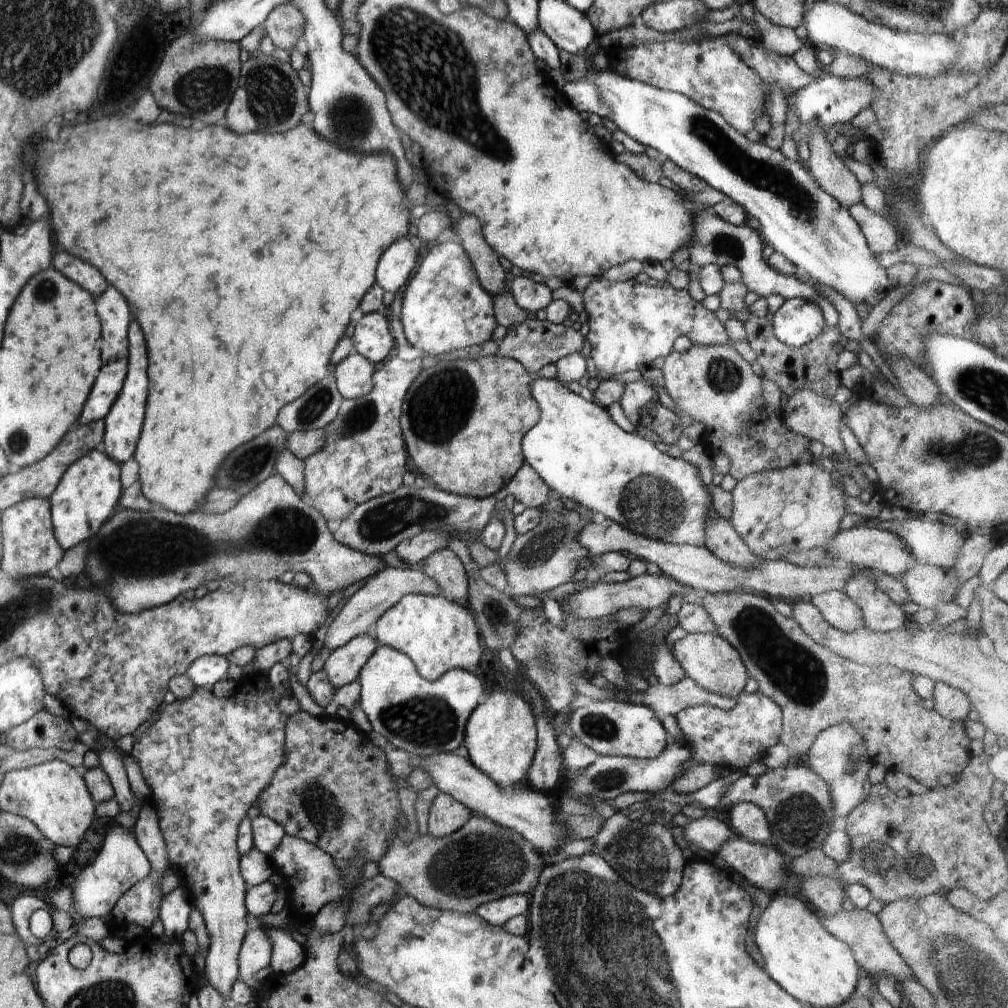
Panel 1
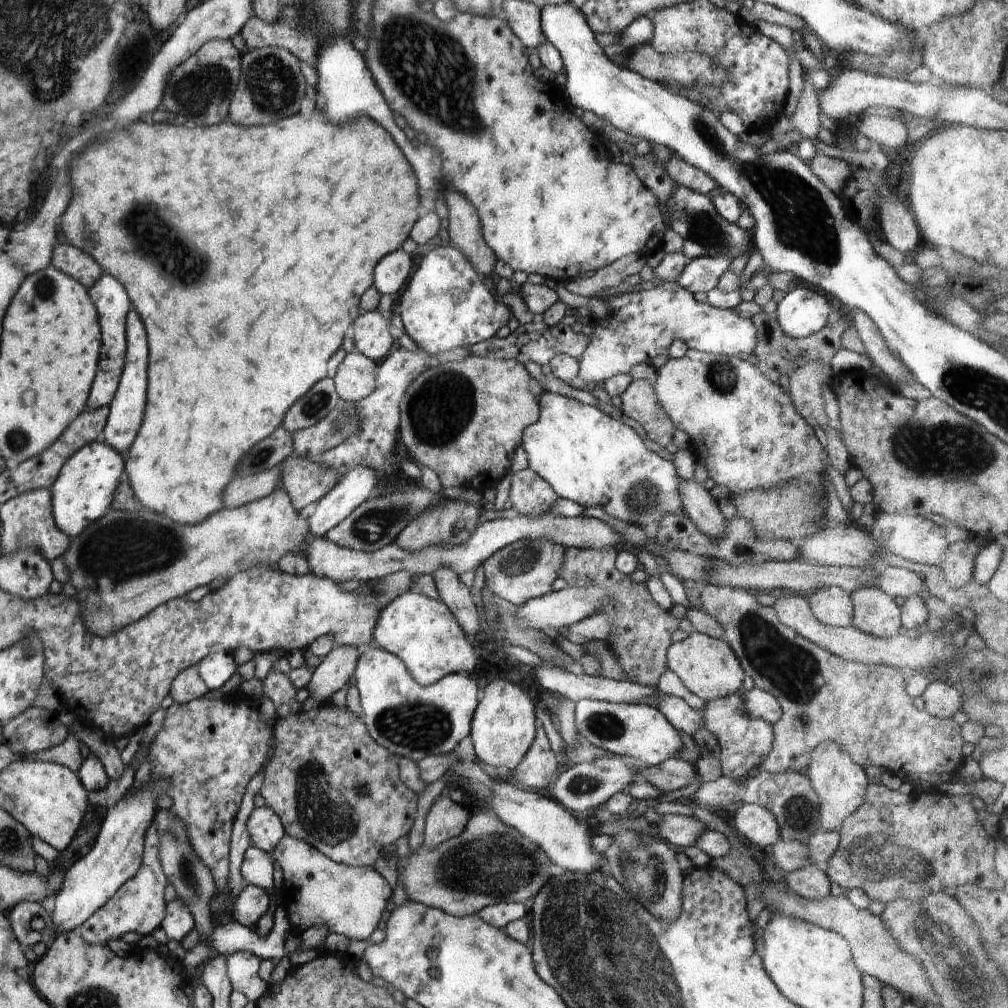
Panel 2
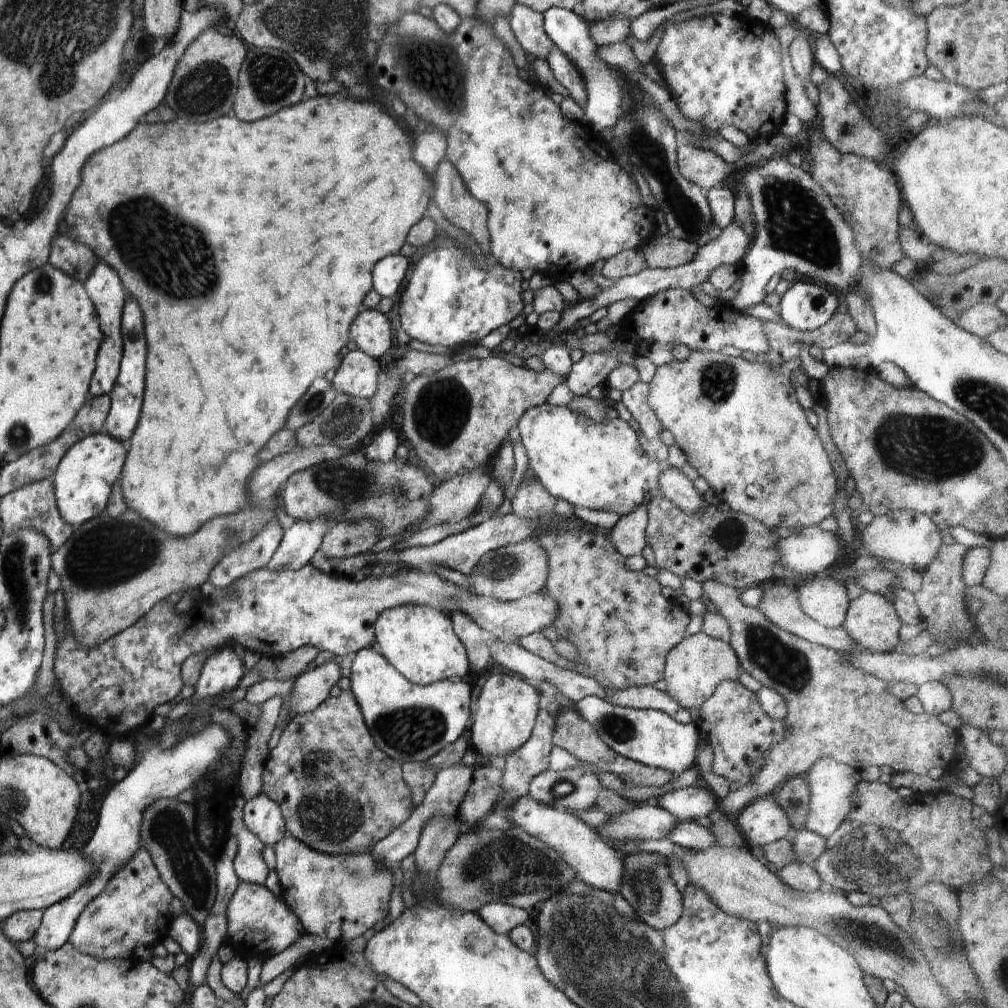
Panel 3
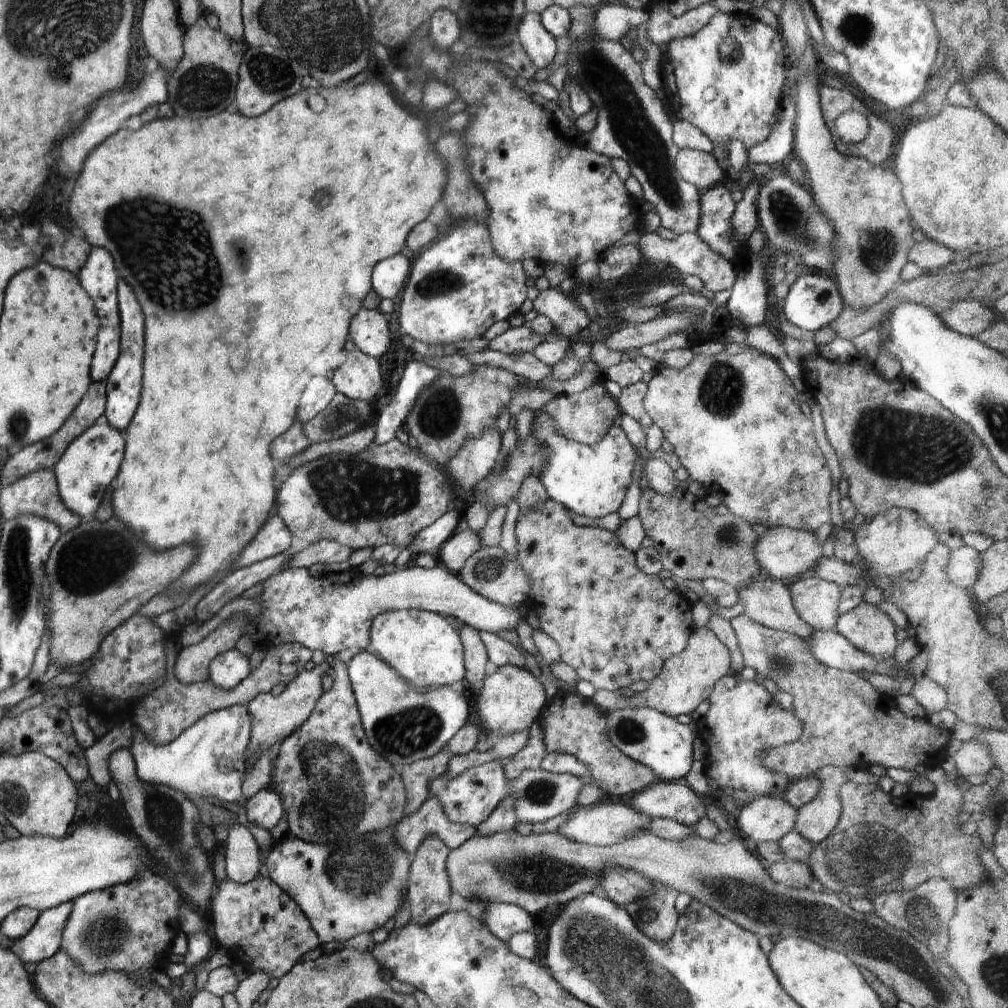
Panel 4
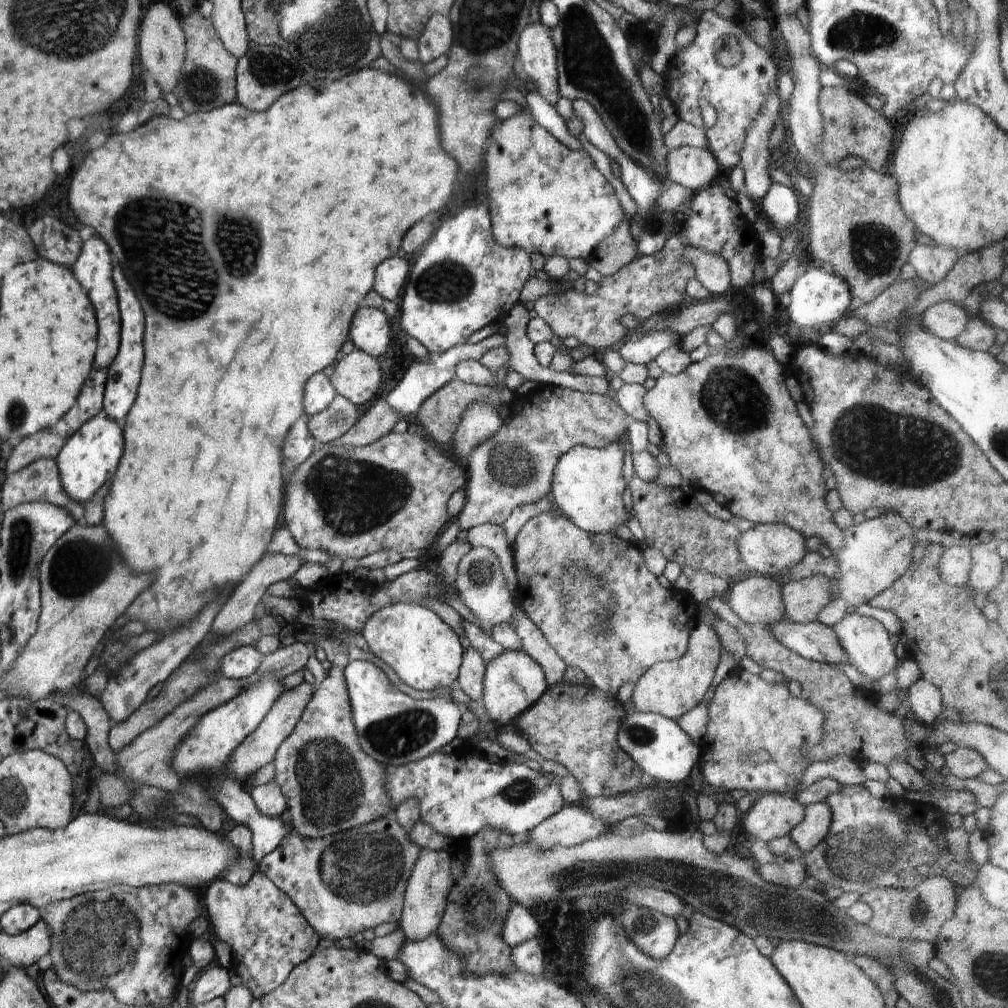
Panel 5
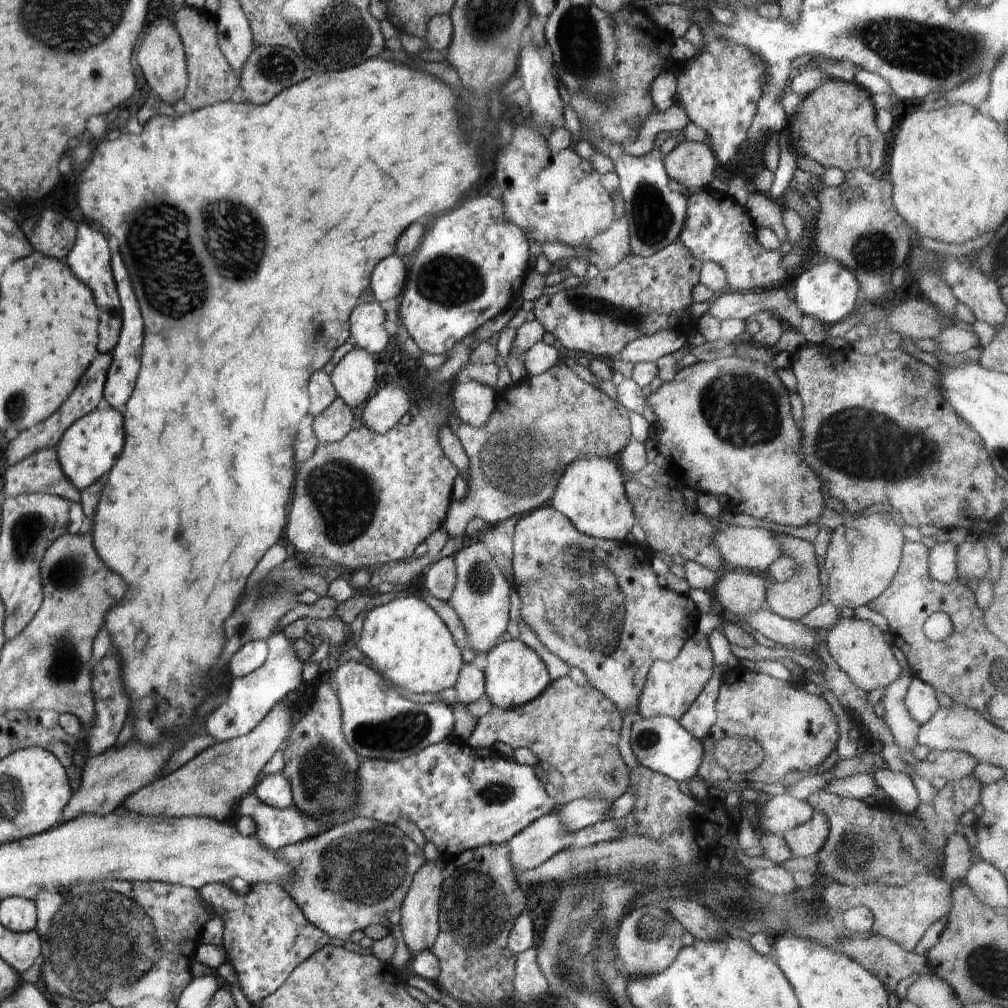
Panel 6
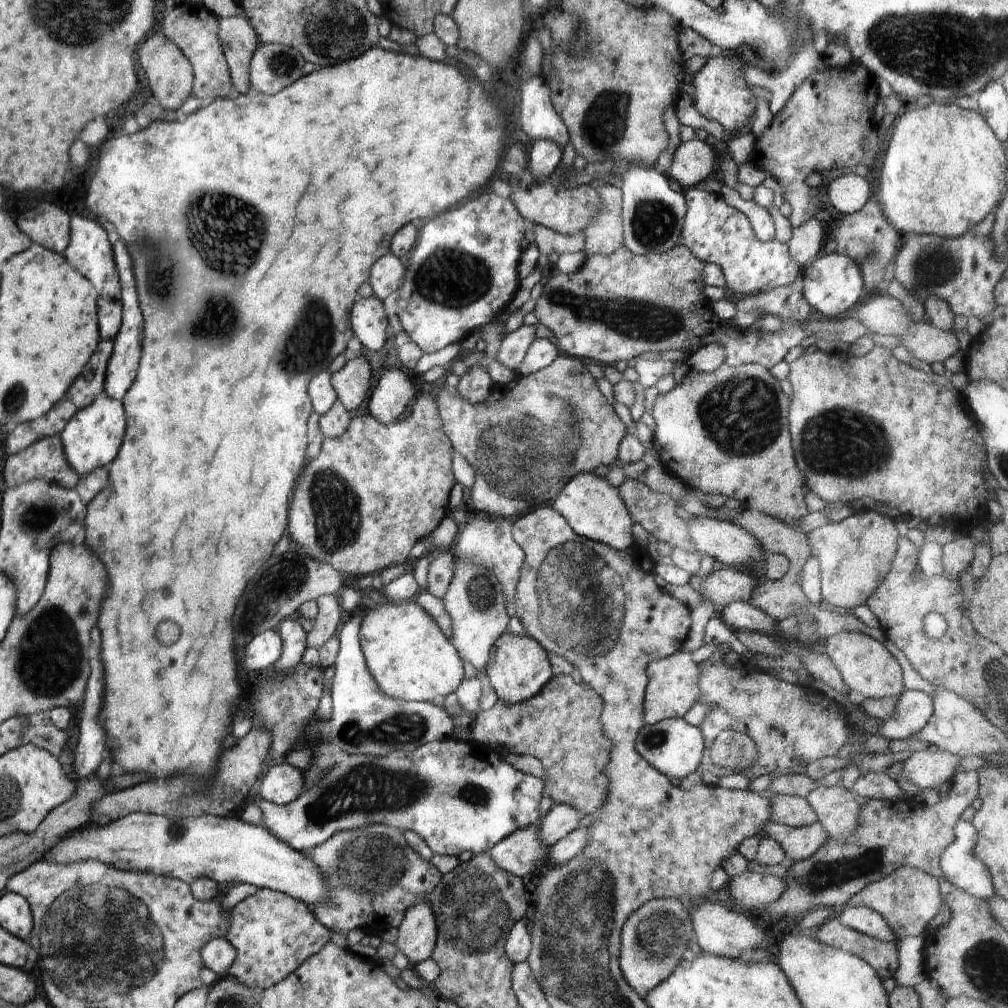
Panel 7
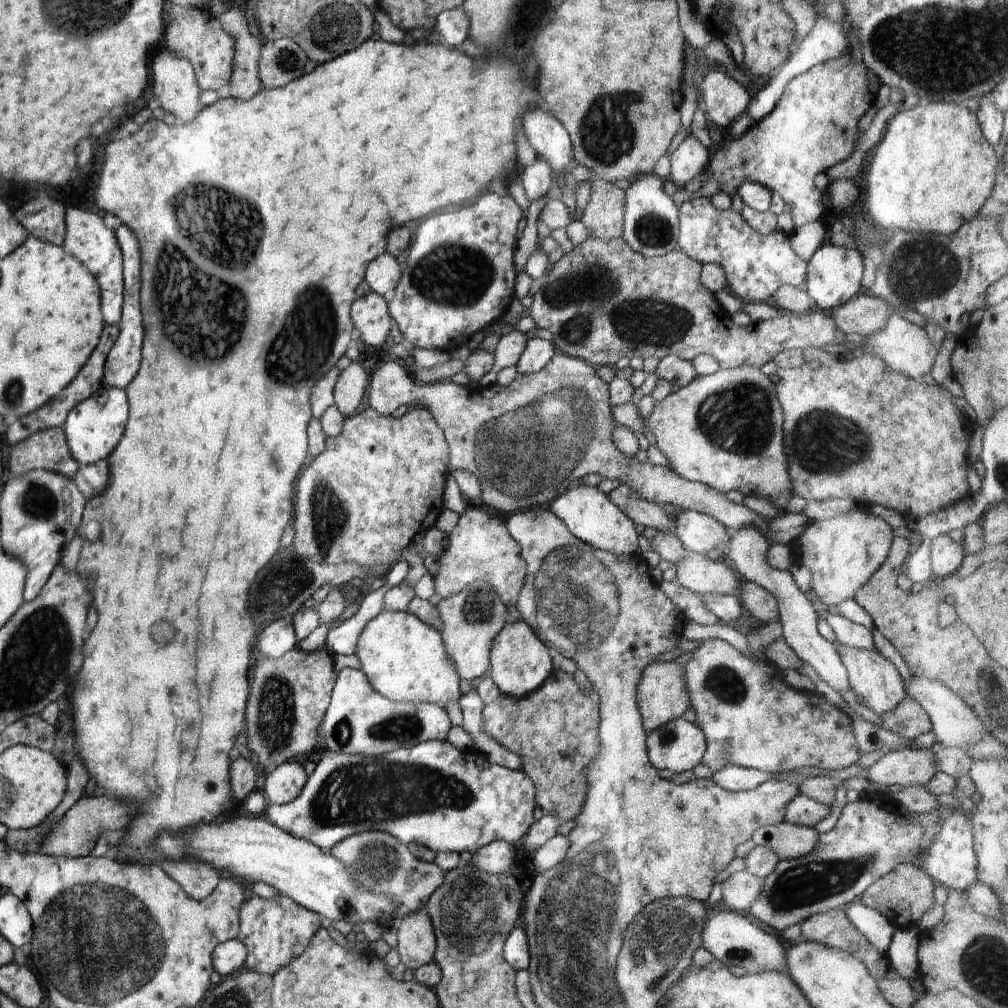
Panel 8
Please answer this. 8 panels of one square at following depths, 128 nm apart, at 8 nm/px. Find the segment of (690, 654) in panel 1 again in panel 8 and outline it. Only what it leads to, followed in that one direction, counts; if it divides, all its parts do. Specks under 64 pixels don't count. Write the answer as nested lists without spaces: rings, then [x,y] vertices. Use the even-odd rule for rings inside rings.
[[[654,661],[644,670],[637,688],[637,705],[643,718],[644,730],[649,733],[667,722],[680,718],[691,707],[684,665],[673,661]]]

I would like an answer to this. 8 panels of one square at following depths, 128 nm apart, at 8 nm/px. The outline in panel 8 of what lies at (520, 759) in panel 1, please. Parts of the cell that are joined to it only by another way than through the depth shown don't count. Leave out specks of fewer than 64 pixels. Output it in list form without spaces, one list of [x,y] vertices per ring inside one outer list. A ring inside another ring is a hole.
[[[507,622],[492,645],[489,656],[490,676],[502,695],[523,698],[548,678],[553,668],[552,655],[550,648],[534,634],[533,628],[527,622]]]

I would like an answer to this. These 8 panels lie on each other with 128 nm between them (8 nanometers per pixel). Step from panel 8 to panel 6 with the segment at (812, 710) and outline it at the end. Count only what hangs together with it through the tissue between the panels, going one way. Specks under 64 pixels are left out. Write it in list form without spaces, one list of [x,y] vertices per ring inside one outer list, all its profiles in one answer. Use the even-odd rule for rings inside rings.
[[[731,670],[722,676],[722,686],[717,698],[717,717],[710,732],[702,738],[703,763],[699,766],[697,776],[707,784],[728,780],[728,772],[718,766],[713,757],[715,744],[724,737],[744,737],[758,742],[765,750],[764,763],[758,772],[750,772],[750,780],[776,784],[782,782],[791,770],[814,773],[825,758],[836,749],[839,737],[837,718],[828,702],[821,695],[813,695],[804,689],[793,688],[787,681],[781,681],[770,675],[742,673]]]

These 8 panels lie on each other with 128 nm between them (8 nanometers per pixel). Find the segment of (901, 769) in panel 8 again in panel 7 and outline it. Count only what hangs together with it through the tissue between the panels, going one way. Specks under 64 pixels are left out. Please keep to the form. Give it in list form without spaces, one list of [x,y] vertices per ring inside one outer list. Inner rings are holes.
[[[927,749],[914,751],[903,763],[902,772],[914,786],[925,788],[939,787],[944,782],[949,783],[958,773],[961,757],[948,751]]]

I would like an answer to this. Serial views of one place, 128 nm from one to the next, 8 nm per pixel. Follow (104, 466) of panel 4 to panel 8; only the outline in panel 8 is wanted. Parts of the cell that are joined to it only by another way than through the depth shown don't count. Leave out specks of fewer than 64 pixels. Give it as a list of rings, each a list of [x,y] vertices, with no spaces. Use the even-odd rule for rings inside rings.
[[[102,379],[100,388],[78,405],[74,406],[65,418],[62,428],[68,439],[72,456],[79,462],[79,466],[93,465],[98,460],[110,456],[124,434],[128,418],[128,397],[125,389],[111,387]]]

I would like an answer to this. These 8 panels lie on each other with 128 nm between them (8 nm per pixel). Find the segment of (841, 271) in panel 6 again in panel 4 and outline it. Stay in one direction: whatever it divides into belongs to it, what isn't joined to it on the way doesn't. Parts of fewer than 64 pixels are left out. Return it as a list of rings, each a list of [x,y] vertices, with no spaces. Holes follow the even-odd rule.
[[[806,274],[792,284],[783,301],[783,311],[790,324],[799,326],[802,331],[817,331],[832,324],[842,312],[843,300],[837,284],[823,274]]]

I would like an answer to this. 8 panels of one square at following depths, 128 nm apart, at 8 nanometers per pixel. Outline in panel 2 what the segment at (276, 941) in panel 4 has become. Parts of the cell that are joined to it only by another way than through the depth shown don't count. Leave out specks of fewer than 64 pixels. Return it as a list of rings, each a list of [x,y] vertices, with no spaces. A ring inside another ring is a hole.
[[[246,885],[246,888],[234,900],[232,918],[242,926],[256,931],[256,924],[268,910],[272,894],[256,885]]]

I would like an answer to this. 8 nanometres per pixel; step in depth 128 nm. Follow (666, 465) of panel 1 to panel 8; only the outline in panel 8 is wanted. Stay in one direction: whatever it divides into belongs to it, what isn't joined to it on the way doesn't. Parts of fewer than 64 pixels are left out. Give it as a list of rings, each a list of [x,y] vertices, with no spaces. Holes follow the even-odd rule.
[[[577,484],[556,500],[548,508],[565,525],[566,528],[587,545],[613,552],[614,554],[639,554],[638,533],[635,522],[626,516],[612,502],[608,494],[601,492],[597,486]]]

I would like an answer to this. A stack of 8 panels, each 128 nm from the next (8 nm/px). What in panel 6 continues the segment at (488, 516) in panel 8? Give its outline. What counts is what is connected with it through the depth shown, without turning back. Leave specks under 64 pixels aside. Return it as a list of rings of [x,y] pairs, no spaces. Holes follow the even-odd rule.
[[[514,515],[504,522],[491,526],[480,540],[486,545],[490,556],[496,561],[504,576],[510,580],[512,578],[513,563],[513,538],[515,535],[515,526],[524,516]]]

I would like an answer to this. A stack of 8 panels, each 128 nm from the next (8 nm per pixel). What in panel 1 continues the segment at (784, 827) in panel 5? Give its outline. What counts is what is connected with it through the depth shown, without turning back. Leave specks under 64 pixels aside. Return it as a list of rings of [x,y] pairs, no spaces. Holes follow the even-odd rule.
[[[735,802],[730,809],[731,828],[749,842],[764,843],[771,838],[764,811],[751,802]]]

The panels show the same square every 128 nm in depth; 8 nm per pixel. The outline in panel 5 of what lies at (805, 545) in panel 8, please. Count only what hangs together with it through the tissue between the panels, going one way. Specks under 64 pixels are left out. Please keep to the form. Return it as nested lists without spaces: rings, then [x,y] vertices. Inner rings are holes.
[[[886,511],[878,517],[864,520],[860,524],[853,523],[844,530],[843,546],[833,553],[833,557],[837,560],[839,566],[839,575],[837,576],[838,596],[847,602],[847,606],[861,605],[868,603],[879,592],[890,588],[909,568],[912,559],[912,548],[918,541],[915,537],[916,531],[912,528],[898,513]]]

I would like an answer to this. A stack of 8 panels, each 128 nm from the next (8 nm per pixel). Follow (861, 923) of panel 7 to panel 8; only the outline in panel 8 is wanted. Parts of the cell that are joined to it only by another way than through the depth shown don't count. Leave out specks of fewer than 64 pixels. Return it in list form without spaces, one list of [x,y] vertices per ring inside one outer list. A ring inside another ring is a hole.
[[[860,900],[851,903],[846,909],[846,914],[857,931],[878,950],[878,953],[886,954],[892,943],[895,927],[880,912],[864,906]]]

